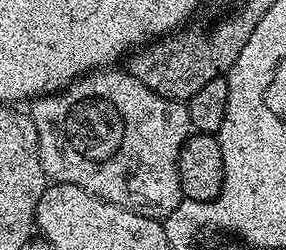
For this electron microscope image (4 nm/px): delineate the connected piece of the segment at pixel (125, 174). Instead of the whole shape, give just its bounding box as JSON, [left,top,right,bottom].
[29,67,192,219]

